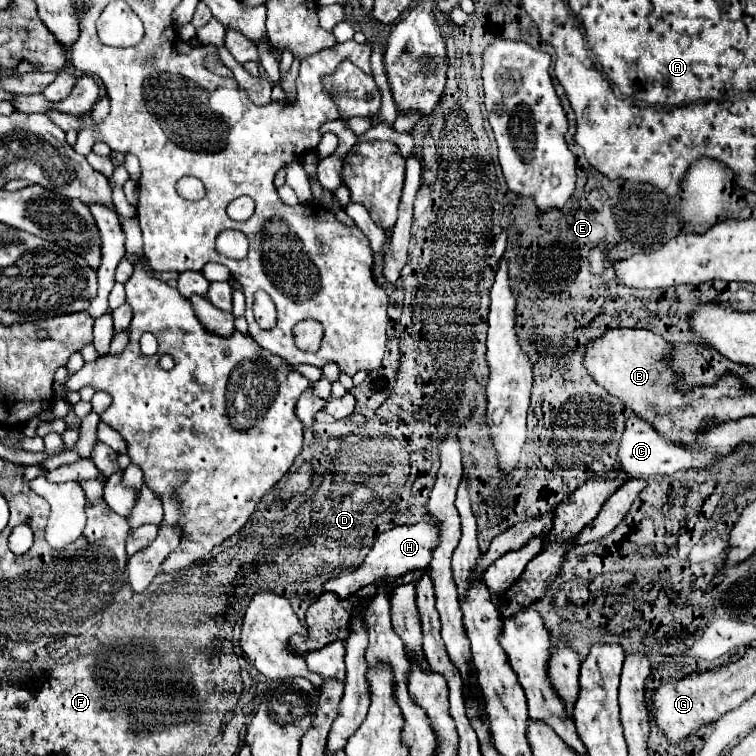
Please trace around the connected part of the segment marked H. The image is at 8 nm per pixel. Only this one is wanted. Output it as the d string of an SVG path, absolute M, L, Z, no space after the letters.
M431 514L423 516L423 520L419 520L417 524L395 526L395 528L383 532L375 540L375 544L371 546L367 558L363 560L363 564L359 568L351 568L351 570L347 570L347 572L343 572L343 574L339 574L335 578L329 578L323 584L323 592L333 592L333 594L339 596L339 600L345 600L351 594L355 594L359 588L381 580L381 576L389 576L393 580L393 578L399 578L399 576L407 574L407 572L423 570L423 568L429 566L431 554L439 544L439 534L441 534L441 526L433 520Z

